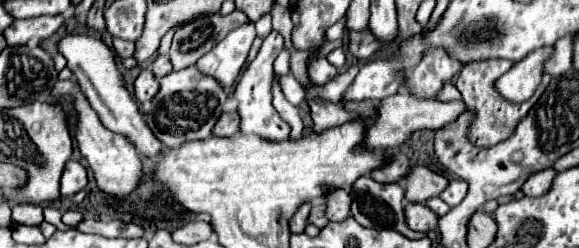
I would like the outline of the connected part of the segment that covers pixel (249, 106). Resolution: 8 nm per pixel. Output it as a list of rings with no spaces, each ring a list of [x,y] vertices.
[[[271,31],[271,35],[263,41],[257,59],[245,69],[239,83],[235,85],[235,99],[239,101],[239,117],[241,117],[241,133],[245,135],[261,135],[271,141],[289,139],[291,127],[279,117],[275,107],[271,105],[271,81],[273,81],[273,61],[283,51],[283,35]]]

